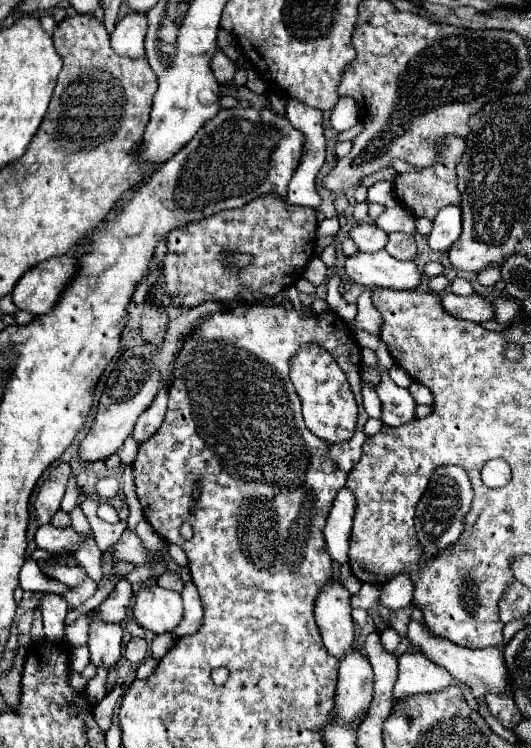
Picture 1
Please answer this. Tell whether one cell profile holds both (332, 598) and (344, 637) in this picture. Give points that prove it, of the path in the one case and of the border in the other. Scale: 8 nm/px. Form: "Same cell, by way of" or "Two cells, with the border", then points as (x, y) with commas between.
Same cell, by way of (345, 625)

